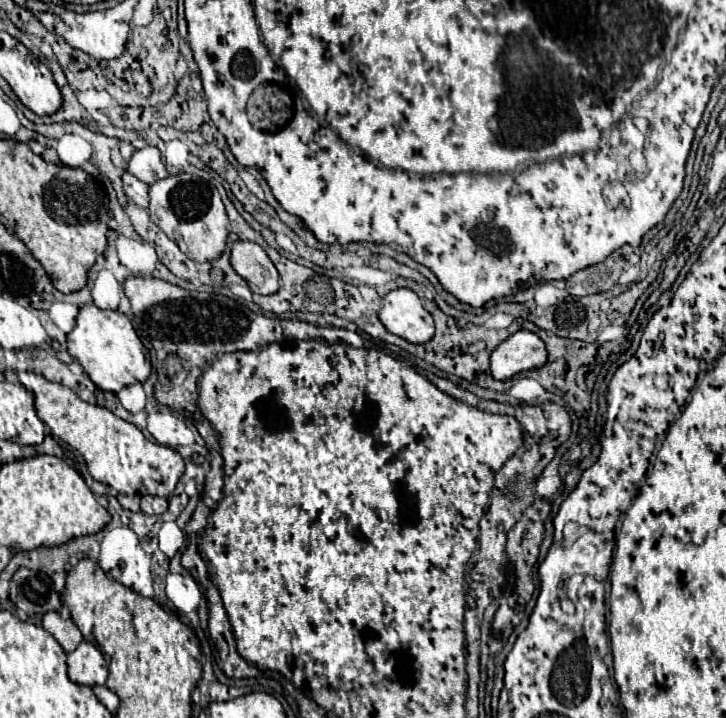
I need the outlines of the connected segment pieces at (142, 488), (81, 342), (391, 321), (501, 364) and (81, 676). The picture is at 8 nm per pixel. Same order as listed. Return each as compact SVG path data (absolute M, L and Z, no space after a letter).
M15 373L19 383L33 391L37 417L51 427L55 437L77 449L85 461L93 479L113 487L115 491L135 495L159 495L169 497L185 471L185 461L179 451L149 441L133 423L127 423L113 415L109 409L81 401L69 387L51 383L35 373Z
M93 303L83 305L77 315L75 329L67 335L67 349L79 361L89 379L103 391L117 393L131 383L143 383L151 375L151 359L137 337L127 315L119 311L105 311Z
M395 289L387 293L379 319L387 331L409 343L427 343L435 335L431 313L423 307L421 297L411 289Z
M517 331L503 341L491 355L491 373L499 381L511 379L515 373L539 369L547 363L545 343L531 331Z
M81 641L79 647L67 655L67 667L69 667L69 679L73 683L87 687L105 685L109 673L103 653L87 641Z

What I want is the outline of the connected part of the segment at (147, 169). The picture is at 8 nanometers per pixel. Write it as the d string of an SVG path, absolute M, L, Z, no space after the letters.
M157 147L139 149L129 161L129 173L133 173L137 179L141 179L147 185L153 185L169 175Z

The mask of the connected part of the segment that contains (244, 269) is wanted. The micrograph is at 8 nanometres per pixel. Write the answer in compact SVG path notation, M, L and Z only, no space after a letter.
M237 241L231 247L233 269L249 281L253 293L273 295L279 289L279 273L267 253L251 241Z

